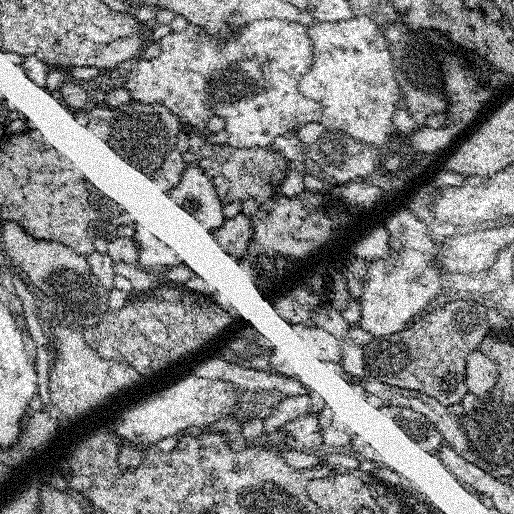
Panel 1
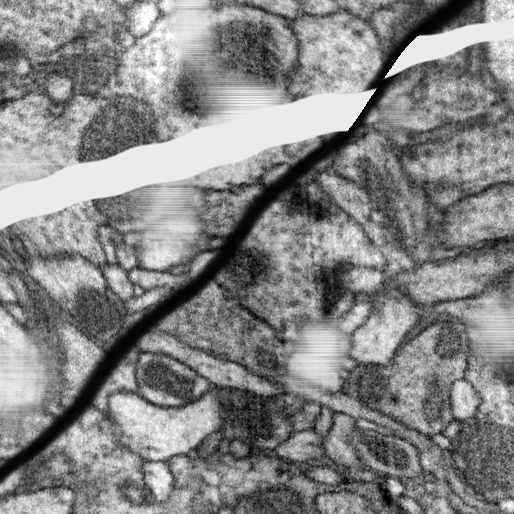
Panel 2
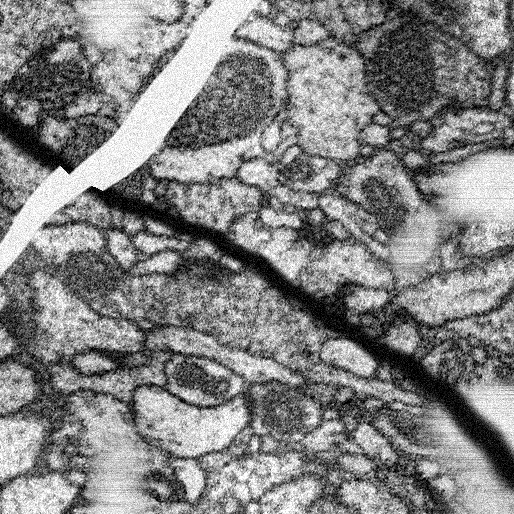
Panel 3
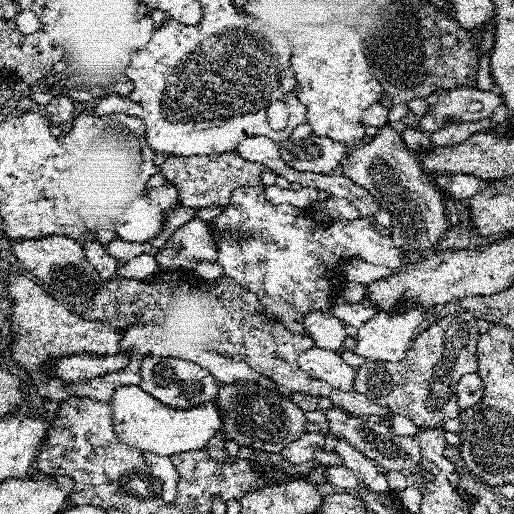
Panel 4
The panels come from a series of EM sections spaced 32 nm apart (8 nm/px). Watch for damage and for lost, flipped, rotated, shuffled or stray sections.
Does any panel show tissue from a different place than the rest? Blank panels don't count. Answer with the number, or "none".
none

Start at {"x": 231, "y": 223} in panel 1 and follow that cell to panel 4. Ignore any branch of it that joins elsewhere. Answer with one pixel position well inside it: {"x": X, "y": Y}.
{"x": 194, "y": 242}

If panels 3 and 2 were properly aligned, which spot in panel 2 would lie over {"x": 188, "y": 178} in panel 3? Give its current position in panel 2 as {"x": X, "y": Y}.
{"x": 206, "y": 186}

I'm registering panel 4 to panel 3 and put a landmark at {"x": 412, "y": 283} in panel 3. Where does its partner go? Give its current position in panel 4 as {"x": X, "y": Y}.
{"x": 416, "y": 262}

